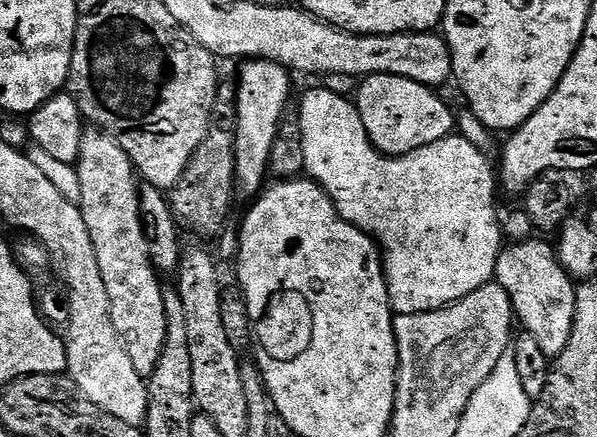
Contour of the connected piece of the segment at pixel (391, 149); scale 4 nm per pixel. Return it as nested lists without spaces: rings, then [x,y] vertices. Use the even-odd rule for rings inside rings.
[[[373,74],[356,87],[355,105],[367,128],[371,144],[382,154],[410,154],[435,140],[450,137],[455,130],[455,110],[452,110],[438,91],[415,80],[390,74]]]

